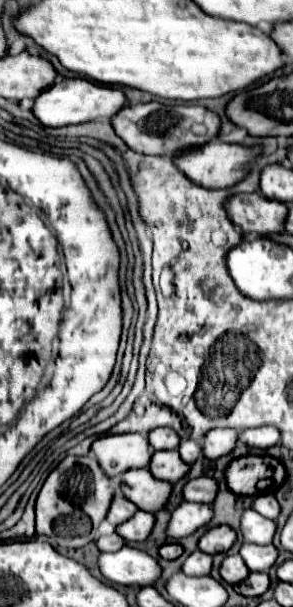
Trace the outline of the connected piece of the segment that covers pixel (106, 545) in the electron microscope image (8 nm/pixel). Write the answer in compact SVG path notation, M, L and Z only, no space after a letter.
M113 532L113 534L109 534L109 536L101 536L101 538L97 540L97 546L99 546L101 552L117 552L117 550L121 550L123 546L127 546L127 540L121 538L121 536L117 536L117 532Z

